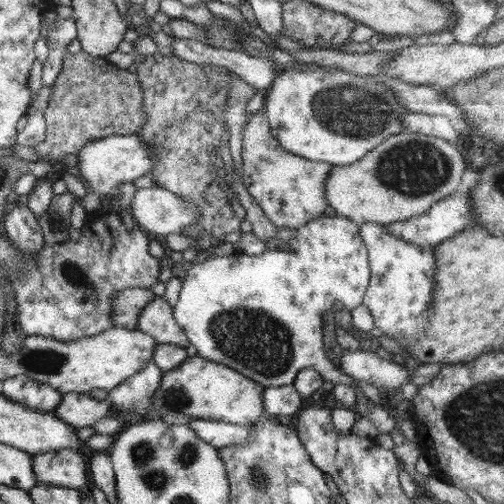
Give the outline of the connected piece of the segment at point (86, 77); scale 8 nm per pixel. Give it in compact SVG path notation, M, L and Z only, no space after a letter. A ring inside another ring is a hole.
M83 50L66 53L63 66L54 82L54 94L43 110L45 137L33 146L38 162L54 163L68 154L77 154L82 146L112 135L131 135L146 124L144 92L138 75L130 69L120 69L105 57L93 57Z

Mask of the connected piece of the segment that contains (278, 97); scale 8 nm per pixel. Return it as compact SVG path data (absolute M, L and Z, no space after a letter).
M272 42L269 44L272 55L270 60L280 66L272 84L267 88L263 103L266 110L272 135L278 139L283 149L302 158L330 163L331 165L348 165L358 162L366 152L382 144L388 136L404 132L400 116L408 114L410 110L398 103L398 97L390 85L384 85L376 75L360 76L345 70L308 69L303 62L296 60L292 52L281 48Z

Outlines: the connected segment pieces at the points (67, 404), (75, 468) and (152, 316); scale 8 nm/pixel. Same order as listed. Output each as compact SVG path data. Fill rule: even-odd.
M64 393L62 402L52 410L52 413L64 420L69 426L82 428L92 427L102 418L111 417L112 403L110 399L95 399L89 393Z
M68 448L32 455L32 467L39 482L62 488L91 487L88 464L87 455Z
M162 297L153 299L143 308L137 328L154 337L158 344L174 344L184 348L191 345L174 319L173 308Z

